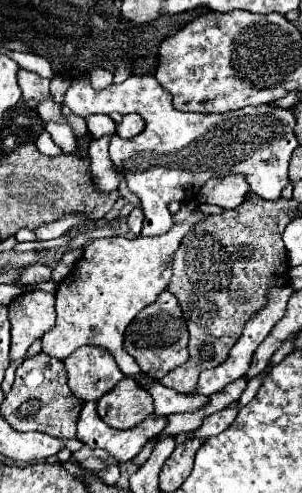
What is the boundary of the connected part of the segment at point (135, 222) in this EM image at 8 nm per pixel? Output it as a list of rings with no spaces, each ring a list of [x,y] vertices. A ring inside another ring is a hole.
[[[135,207],[129,217],[127,217],[127,223],[129,223],[129,231],[133,235],[141,235],[141,227],[143,227],[143,209],[141,207]]]

